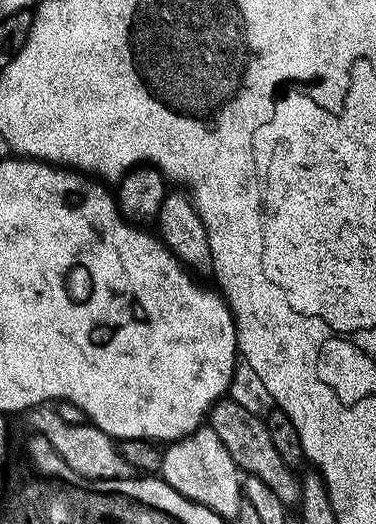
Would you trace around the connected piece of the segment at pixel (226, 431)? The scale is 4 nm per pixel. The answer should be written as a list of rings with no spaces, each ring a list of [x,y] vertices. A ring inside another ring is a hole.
[[[229,398],[217,400],[208,413],[208,426],[216,430],[220,442],[236,462],[236,466],[246,476],[260,478],[264,485],[272,490],[279,502],[285,506],[297,505],[302,499],[302,486],[299,477],[294,477],[295,469],[284,463],[280,454],[276,454],[276,446],[272,446],[272,438],[266,429],[263,417],[248,414],[242,406]]]

